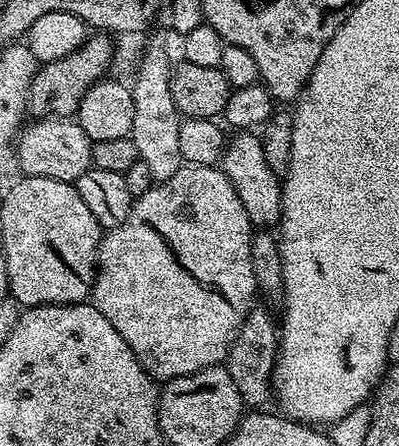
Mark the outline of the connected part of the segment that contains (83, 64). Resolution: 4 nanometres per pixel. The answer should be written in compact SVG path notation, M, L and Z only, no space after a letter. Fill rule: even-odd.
M90 34L78 49L64 58L41 65L30 81L28 112L34 118L70 118L77 113L78 104L93 84L107 75L114 44L106 34ZM96 35L96 36L94 36Z

